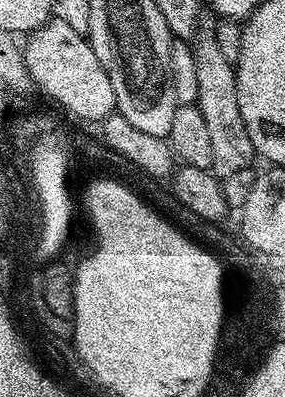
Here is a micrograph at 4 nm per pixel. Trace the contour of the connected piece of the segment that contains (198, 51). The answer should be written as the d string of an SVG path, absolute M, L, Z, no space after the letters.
M201 21L190 45L194 56L194 68L198 72L198 94L194 104L206 119L210 149L214 156L211 171L217 178L225 180L233 176L234 172L251 167L252 158L257 157L254 144L250 140L250 132L246 132L246 123L242 121L242 111L238 108L236 68L233 62L222 56L222 48L218 48L213 23Z

